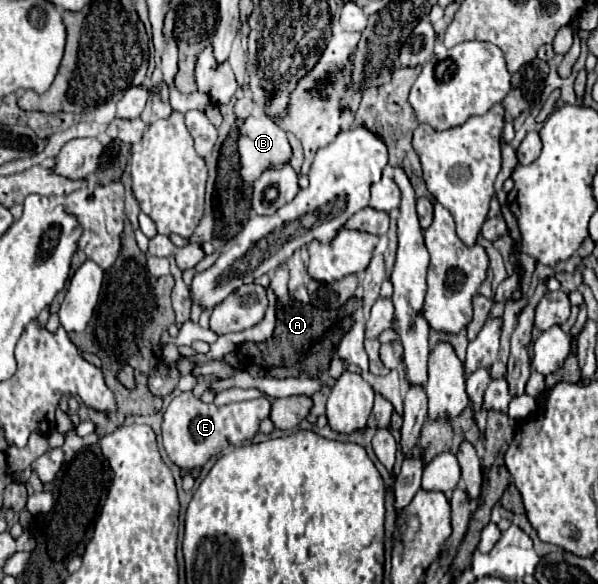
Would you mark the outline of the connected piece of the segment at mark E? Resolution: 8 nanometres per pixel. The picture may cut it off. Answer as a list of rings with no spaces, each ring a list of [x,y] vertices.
[[[183,392],[171,400],[163,414],[163,446],[167,456],[173,464],[183,470],[201,468],[211,456],[239,446],[245,440],[251,440],[259,432],[259,422],[269,414],[271,404],[265,396],[245,400],[245,402],[231,402],[225,406],[203,404],[191,392]]]

